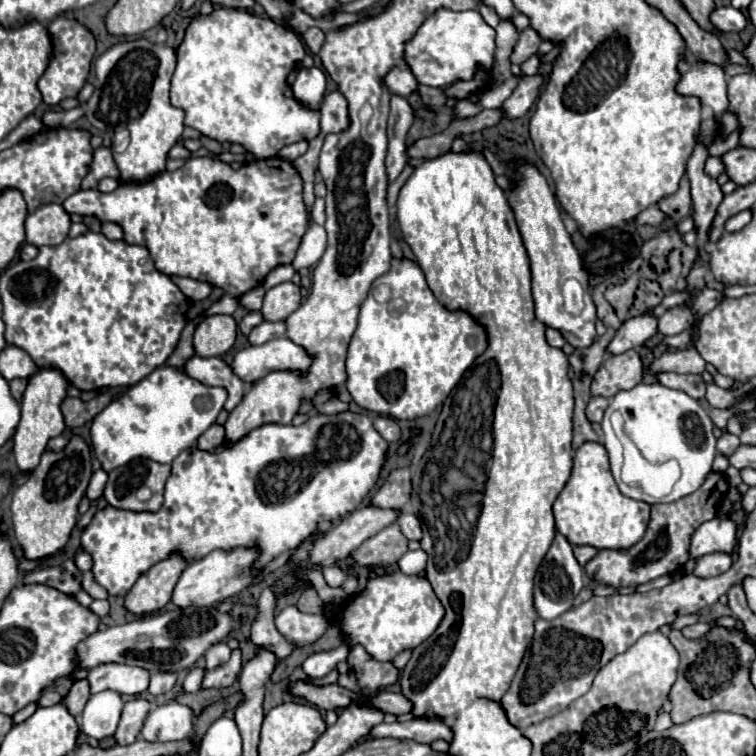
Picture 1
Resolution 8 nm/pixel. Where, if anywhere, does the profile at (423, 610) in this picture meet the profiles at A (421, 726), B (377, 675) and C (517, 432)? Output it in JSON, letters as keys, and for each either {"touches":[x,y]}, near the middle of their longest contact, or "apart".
{"A":"apart","B":{"touches":[370,654]},"C":{"touches":[443,612]}}

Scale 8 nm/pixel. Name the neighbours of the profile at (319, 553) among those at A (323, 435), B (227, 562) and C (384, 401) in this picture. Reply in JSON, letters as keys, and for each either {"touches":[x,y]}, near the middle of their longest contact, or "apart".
{"A":{"touches":[349,513]},"B":"apart","C":"apart"}

